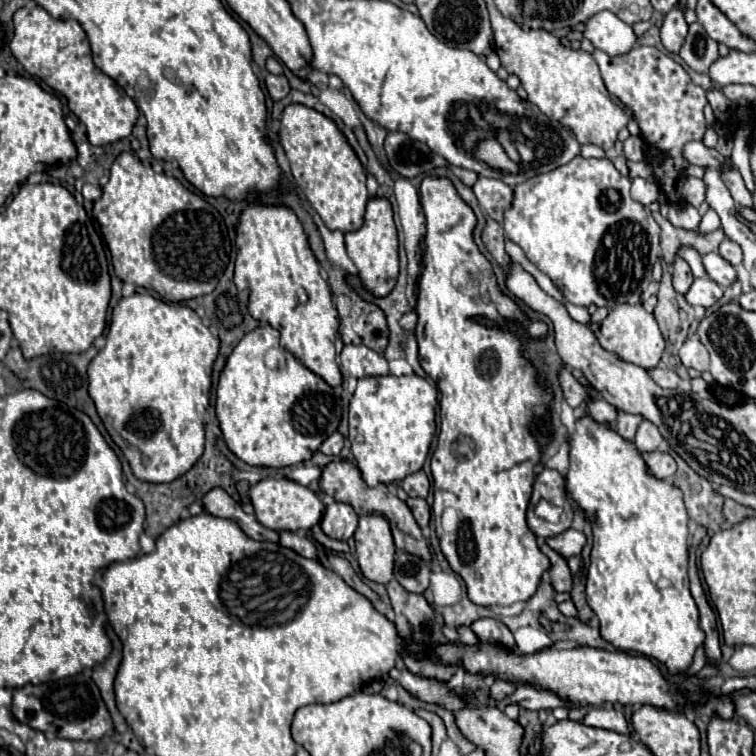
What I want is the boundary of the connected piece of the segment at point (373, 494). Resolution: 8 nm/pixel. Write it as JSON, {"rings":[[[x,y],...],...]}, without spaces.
{"rings":[[[339,461],[339,463],[329,463],[325,469],[323,469],[323,475],[319,479],[319,485],[321,489],[331,495],[335,501],[341,501],[341,503],[349,503],[357,515],[383,515],[389,525],[391,525],[391,531],[393,531],[393,537],[395,537],[395,547],[399,551],[407,551],[411,555],[417,555],[421,557],[423,561],[431,561],[431,551],[429,551],[429,545],[411,513],[411,509],[407,507],[405,501],[401,501],[397,495],[389,493],[389,489],[385,485],[377,485],[377,487],[367,487],[365,481],[361,479],[361,473],[355,465],[351,465],[349,461]]]}

